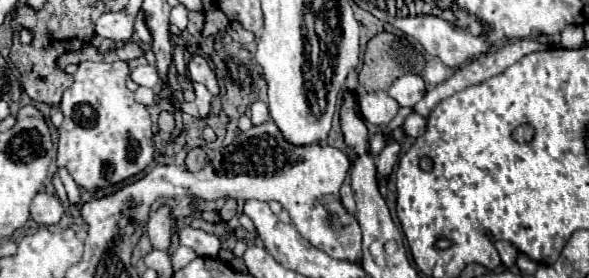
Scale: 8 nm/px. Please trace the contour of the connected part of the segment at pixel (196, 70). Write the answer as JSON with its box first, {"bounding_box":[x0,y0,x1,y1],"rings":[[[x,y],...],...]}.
{"bounding_box":[187,55,219,95],"rings":[[[191,55],[189,63],[187,63],[187,71],[189,71],[189,77],[191,77],[193,81],[203,83],[213,95],[219,95],[219,85],[217,85],[215,73],[211,71],[209,63],[205,61],[205,57],[201,57],[201,55]]]}

